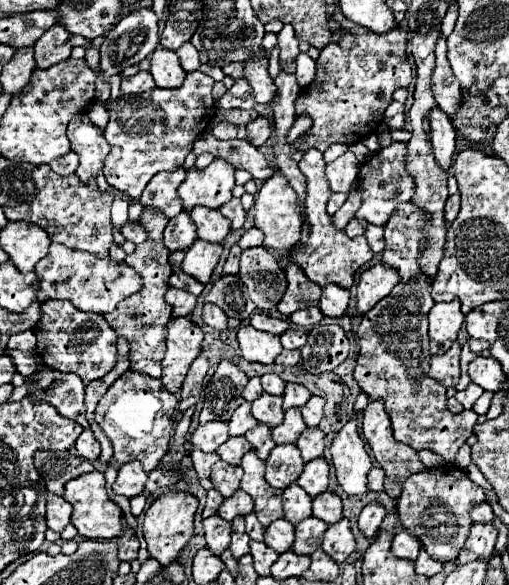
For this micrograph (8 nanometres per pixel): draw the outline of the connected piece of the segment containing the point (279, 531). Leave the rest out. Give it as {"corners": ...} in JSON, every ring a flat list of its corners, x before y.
{"corners":[[277,519,273,521,267,529,265,529,265,543,277,551,277,553,285,553,291,549,293,545,293,525,285,519]]}

